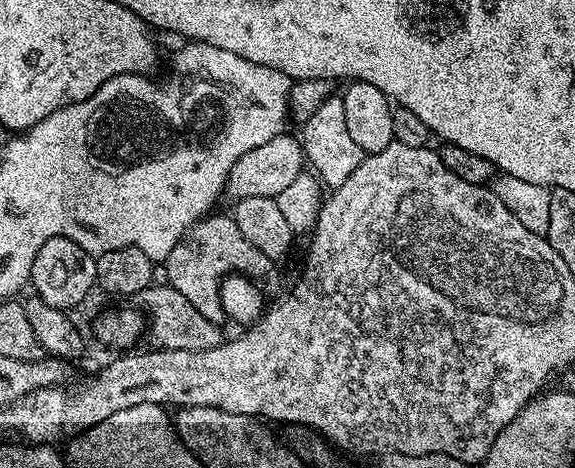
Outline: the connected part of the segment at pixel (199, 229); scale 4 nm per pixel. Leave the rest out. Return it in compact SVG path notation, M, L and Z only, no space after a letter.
M207 215L201 221L195 221L190 229L172 247L167 255L164 268L165 280L173 289L180 291L204 319L218 323L223 320L222 300L218 297L223 280L231 275L245 275L251 279L257 278L257 273L266 273L272 265L271 258L265 257L244 235L240 235L240 227L236 227L233 216L214 217Z

